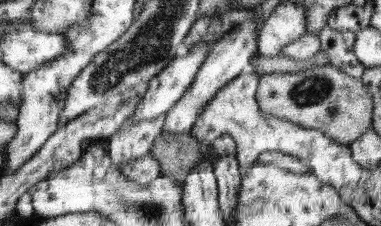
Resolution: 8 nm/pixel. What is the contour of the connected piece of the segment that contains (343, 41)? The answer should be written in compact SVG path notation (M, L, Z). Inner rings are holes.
M330 26L325 27L319 34L323 51L329 59L329 64L336 66L346 75L361 78L365 65L356 59L353 47L355 44L355 33L353 31L334 31Z

